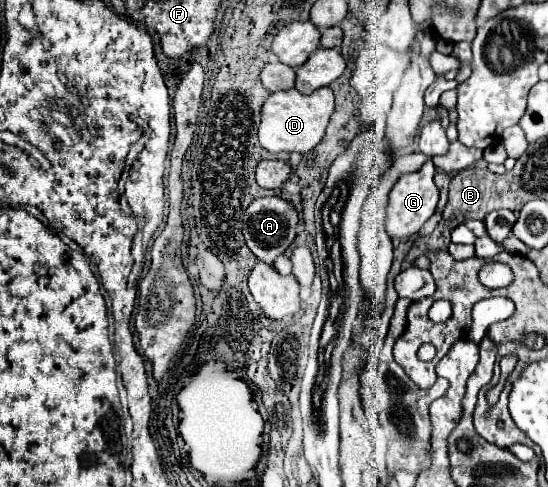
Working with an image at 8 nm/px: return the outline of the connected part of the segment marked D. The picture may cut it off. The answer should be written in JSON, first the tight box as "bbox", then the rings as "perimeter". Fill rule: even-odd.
{"bbox":[258,86,334,154],"perimeter":[[[328,86],[318,88],[312,94],[302,94],[296,88],[272,92],[262,106],[258,140],[262,148],[266,148],[272,154],[276,152],[306,154],[322,140],[332,112],[334,112],[334,92]]]}

